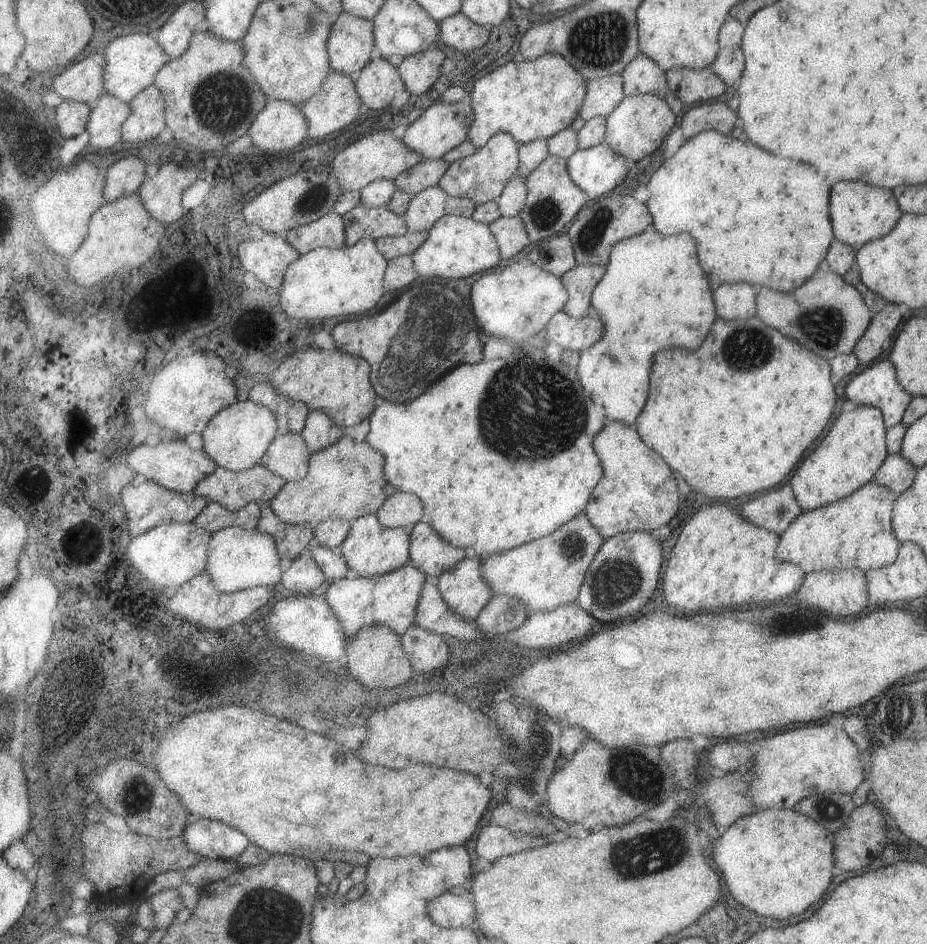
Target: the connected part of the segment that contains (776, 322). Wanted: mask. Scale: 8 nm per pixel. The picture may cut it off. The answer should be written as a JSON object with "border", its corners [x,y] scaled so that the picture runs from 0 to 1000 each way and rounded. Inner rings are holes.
{"border":[[[887,284],[854,309],[838,308],[828,304],[817,306],[817,333],[824,343],[840,350],[846,356],[860,360],[865,367],[892,382],[904,376],[916,376],[922,364],[939,345],[942,333],[930,313],[916,302],[912,294]]]}

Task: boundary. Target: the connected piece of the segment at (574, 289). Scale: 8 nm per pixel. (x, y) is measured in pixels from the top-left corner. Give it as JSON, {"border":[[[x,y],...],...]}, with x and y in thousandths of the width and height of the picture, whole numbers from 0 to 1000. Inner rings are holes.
{"border":[[[625,281],[612,288],[606,297],[614,305],[616,315],[609,329],[619,337],[634,336],[639,321],[640,308],[653,292],[655,287],[652,281]]]}

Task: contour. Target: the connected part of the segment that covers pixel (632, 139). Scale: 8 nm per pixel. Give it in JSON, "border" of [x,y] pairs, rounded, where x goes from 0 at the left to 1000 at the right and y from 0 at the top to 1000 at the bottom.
{"border":[[[700,100],[674,103],[669,112],[655,123],[655,137],[650,150],[685,173],[712,157],[714,148],[727,136],[727,127],[728,121],[718,105]]]}

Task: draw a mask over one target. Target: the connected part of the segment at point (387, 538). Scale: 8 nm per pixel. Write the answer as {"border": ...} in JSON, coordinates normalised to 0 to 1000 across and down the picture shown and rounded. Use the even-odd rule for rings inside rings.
{"border":[[[407,544],[388,548],[381,554],[381,563],[367,582],[379,603],[386,606],[386,610],[405,611],[421,609],[433,602],[444,597],[443,581],[446,579],[444,563],[441,559],[419,559],[412,555]]]}

